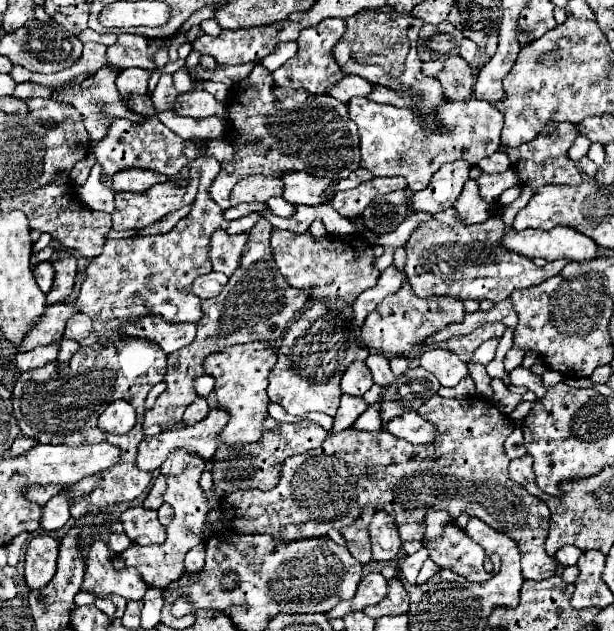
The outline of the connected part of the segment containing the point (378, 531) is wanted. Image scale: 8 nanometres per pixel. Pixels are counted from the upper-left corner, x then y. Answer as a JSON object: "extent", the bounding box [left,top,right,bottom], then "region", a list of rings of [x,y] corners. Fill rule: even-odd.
{"extent":[369,509,401,563],"region":[[[379,509],[369,523],[369,537],[371,537],[371,549],[375,561],[389,563],[397,559],[401,551],[401,537],[397,531],[395,517]]]}

